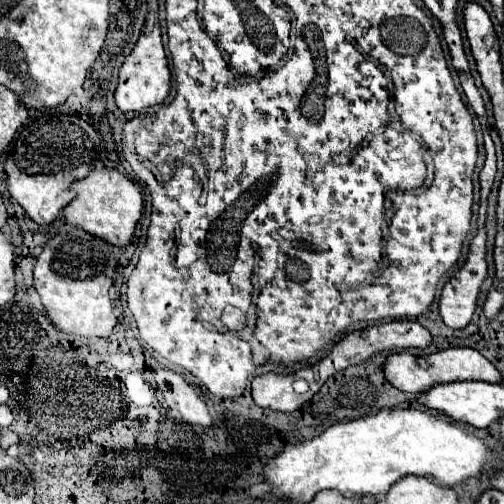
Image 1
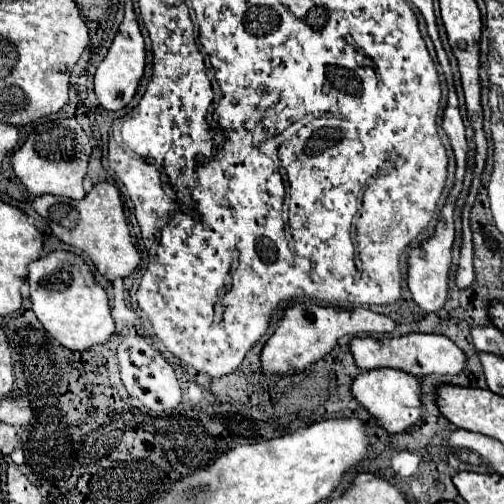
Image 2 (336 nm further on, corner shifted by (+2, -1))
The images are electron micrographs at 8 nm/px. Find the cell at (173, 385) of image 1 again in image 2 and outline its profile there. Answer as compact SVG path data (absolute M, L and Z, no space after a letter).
M126 337L118 345L118 365L120 365L122 383L128 391L128 395L138 399L144 407L148 407L152 411L164 411L164 409L178 407L180 397L182 397L178 377L176 377L172 365L144 337Z

